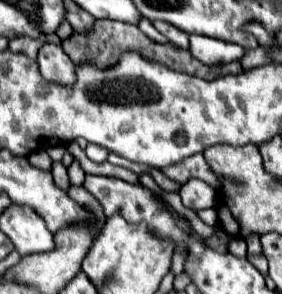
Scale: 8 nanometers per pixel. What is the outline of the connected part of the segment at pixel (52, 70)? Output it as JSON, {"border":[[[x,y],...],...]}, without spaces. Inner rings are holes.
{"border":[[[45,43],[39,49],[39,71],[47,81],[71,85],[75,83],[75,69],[75,63],[59,45]]]}

